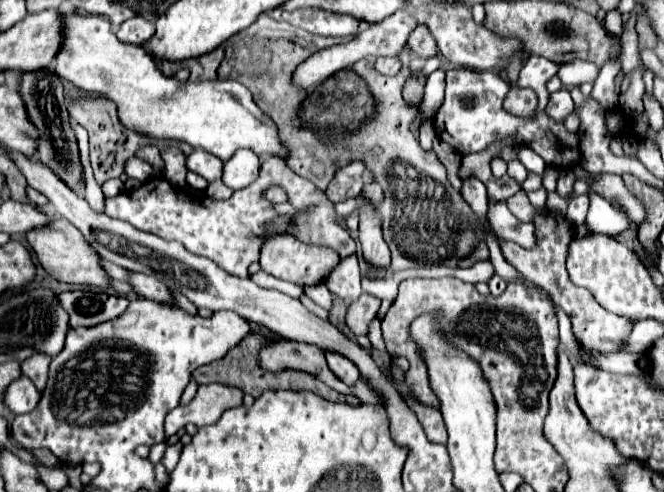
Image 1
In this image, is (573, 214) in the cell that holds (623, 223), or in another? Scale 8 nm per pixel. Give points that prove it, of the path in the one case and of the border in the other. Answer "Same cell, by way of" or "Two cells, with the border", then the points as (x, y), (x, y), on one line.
Two cells, with the border (585, 224), (588, 210), (590, 207), (590, 198), (587, 194)

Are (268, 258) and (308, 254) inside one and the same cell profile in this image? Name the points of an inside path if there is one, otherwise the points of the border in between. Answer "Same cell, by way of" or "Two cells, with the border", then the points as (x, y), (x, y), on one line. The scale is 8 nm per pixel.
Same cell, by way of (289, 263)

